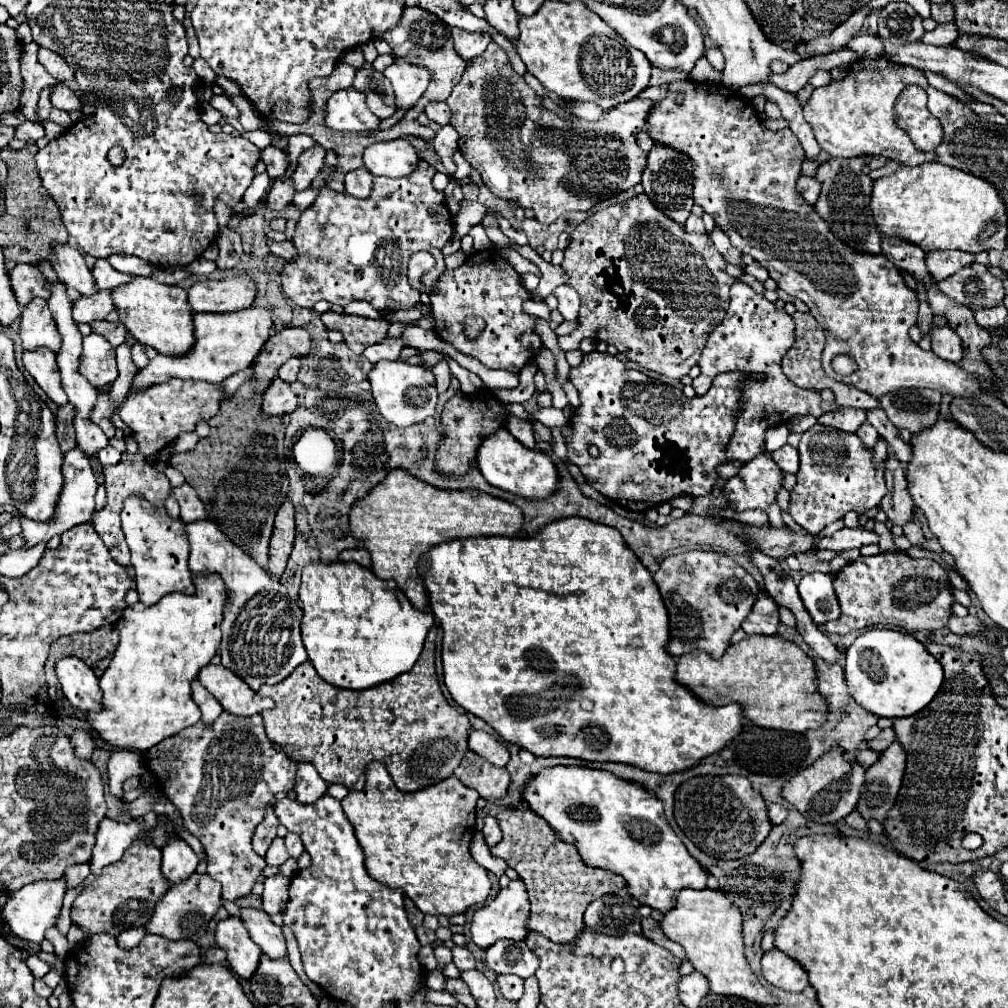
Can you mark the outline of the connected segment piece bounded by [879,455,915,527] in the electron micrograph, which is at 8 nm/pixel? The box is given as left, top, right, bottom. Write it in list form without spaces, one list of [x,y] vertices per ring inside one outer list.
[[[889,455],[887,465],[885,465],[885,481],[887,481],[887,495],[881,501],[881,509],[887,513],[887,519],[893,525],[907,525],[913,521],[913,501],[909,493],[905,493],[905,469],[901,463]]]

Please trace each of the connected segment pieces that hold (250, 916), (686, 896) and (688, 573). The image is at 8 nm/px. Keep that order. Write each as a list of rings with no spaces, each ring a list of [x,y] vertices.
[[[245,907],[243,913],[239,915],[249,933],[251,933],[251,939],[261,947],[261,951],[271,957],[271,959],[287,959],[287,943],[285,943],[285,937],[281,933],[281,929],[277,925],[271,923],[269,915],[261,909],[253,909],[253,907]]]
[[[683,889],[677,897],[677,905],[669,913],[665,913],[661,929],[669,939],[683,945],[687,959],[691,961],[695,971],[703,973],[709,979],[711,993],[741,997],[757,1003],[759,1007],[777,1003],[777,997],[759,983],[749,967],[749,961],[745,957],[741,911],[735,903],[731,903],[731,899],[725,897],[723,891]]]
[[[687,551],[681,555],[665,557],[661,561],[659,571],[653,577],[655,577],[655,583],[661,591],[665,607],[669,611],[671,641],[669,641],[667,649],[675,657],[681,657],[683,653],[691,653],[695,649],[701,649],[701,651],[709,653],[713,659],[721,659],[725,649],[731,645],[733,633],[741,627],[741,623],[745,621],[745,617],[753,609],[757,595],[759,595],[759,587],[757,587],[755,579],[749,573],[743,573],[743,577],[741,577],[741,567],[731,557],[719,555],[715,551]]]

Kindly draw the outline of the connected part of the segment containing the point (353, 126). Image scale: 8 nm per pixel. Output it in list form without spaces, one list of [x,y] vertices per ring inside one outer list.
[[[341,89],[333,93],[325,107],[325,127],[341,133],[359,133],[365,129],[377,129],[379,119],[367,109],[361,93]]]

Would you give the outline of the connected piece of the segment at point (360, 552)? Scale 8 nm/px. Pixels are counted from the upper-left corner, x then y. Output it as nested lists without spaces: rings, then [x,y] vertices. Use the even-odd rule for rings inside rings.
[[[363,547],[347,549],[347,551],[343,551],[343,553],[339,555],[339,559],[341,559],[341,561],[355,561],[355,563],[359,563],[359,565],[363,565],[363,567],[371,567],[371,555],[369,555],[369,551],[363,549]]]

